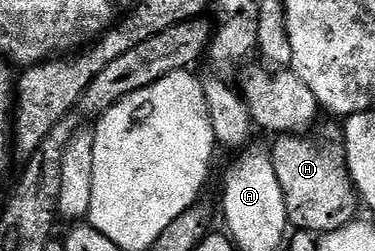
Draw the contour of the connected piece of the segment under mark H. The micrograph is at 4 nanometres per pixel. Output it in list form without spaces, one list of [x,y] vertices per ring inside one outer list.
[[[280,136],[277,144],[271,145],[274,174],[278,174],[278,182],[286,198],[289,225],[304,232],[327,234],[357,219],[358,193],[341,145],[311,144],[304,139],[308,138]]]

